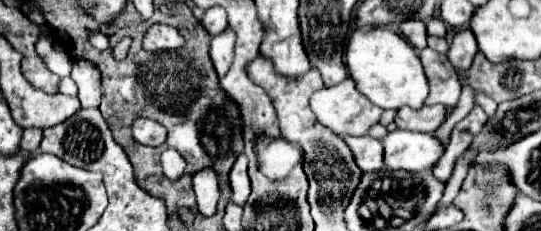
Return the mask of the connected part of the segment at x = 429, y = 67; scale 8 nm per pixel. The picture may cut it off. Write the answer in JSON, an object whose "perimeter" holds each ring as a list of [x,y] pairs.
{"perimeter":[[[424,48],[420,52],[420,60],[424,66],[424,74],[428,78],[430,94],[426,98],[426,104],[444,104],[444,106],[456,106],[460,98],[458,90],[458,76],[454,66],[444,54],[438,54],[430,48]]]}

